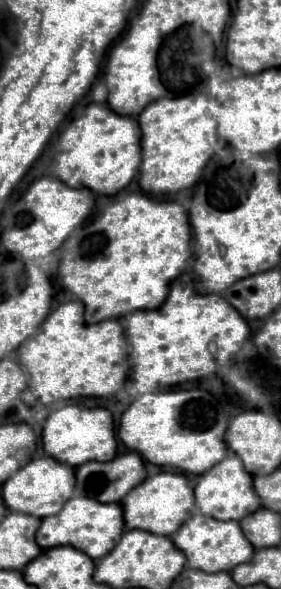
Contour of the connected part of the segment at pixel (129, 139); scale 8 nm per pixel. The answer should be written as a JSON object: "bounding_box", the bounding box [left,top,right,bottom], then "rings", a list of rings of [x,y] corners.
{"bounding_box":[56,103,142,195],"rings":[[[91,103],[86,113],[78,119],[68,123],[58,138],[58,153],[56,155],[56,177],[64,179],[68,187],[88,187],[100,195],[114,195],[124,189],[136,175],[142,163],[142,149],[140,149],[140,125],[134,117],[114,113],[106,103]]]}

